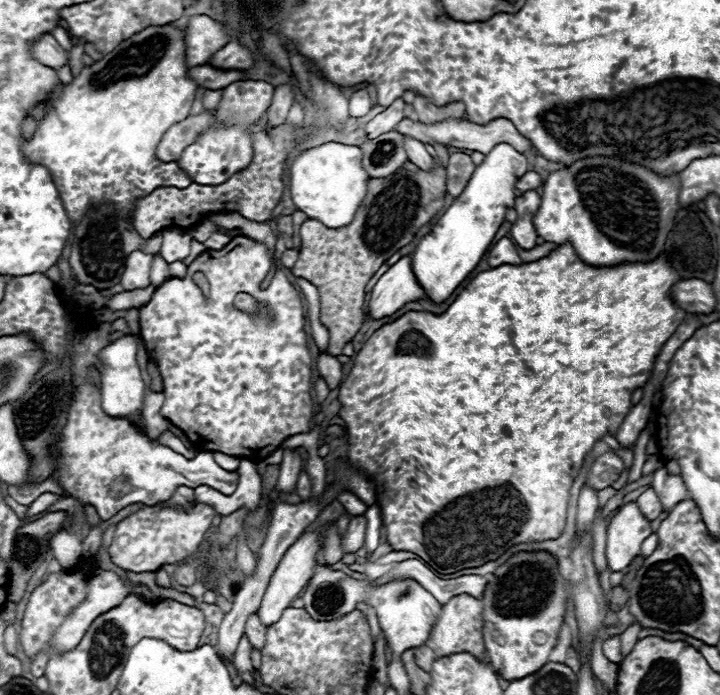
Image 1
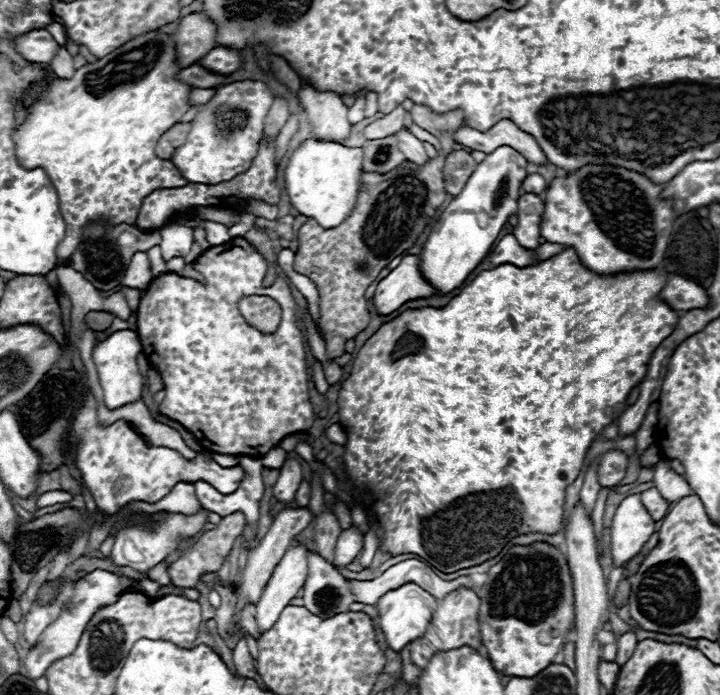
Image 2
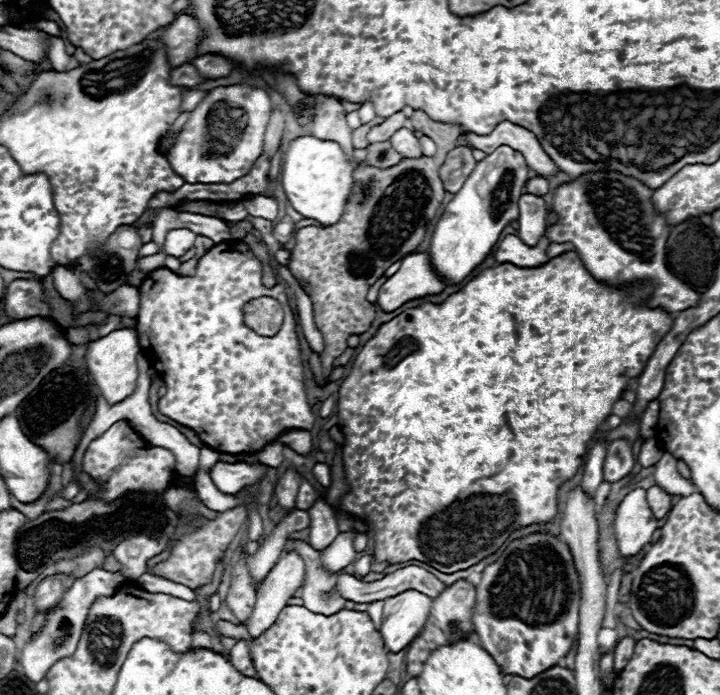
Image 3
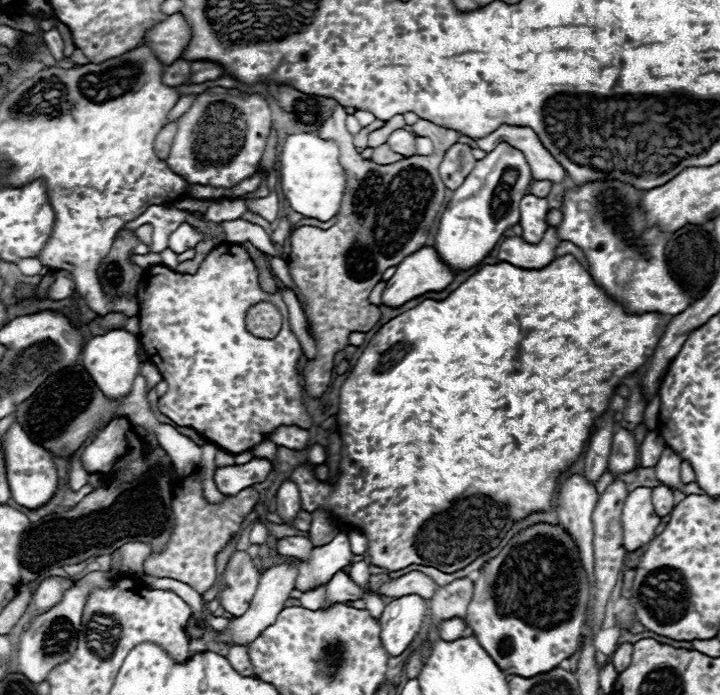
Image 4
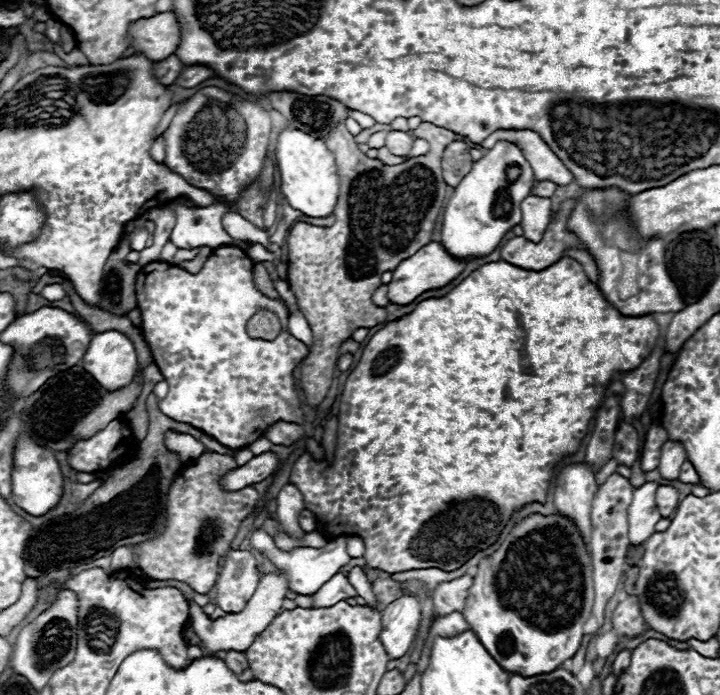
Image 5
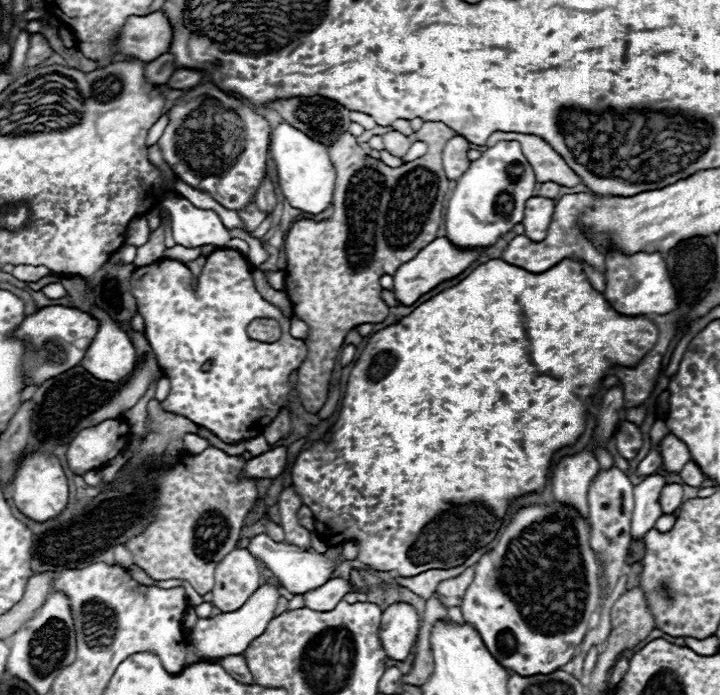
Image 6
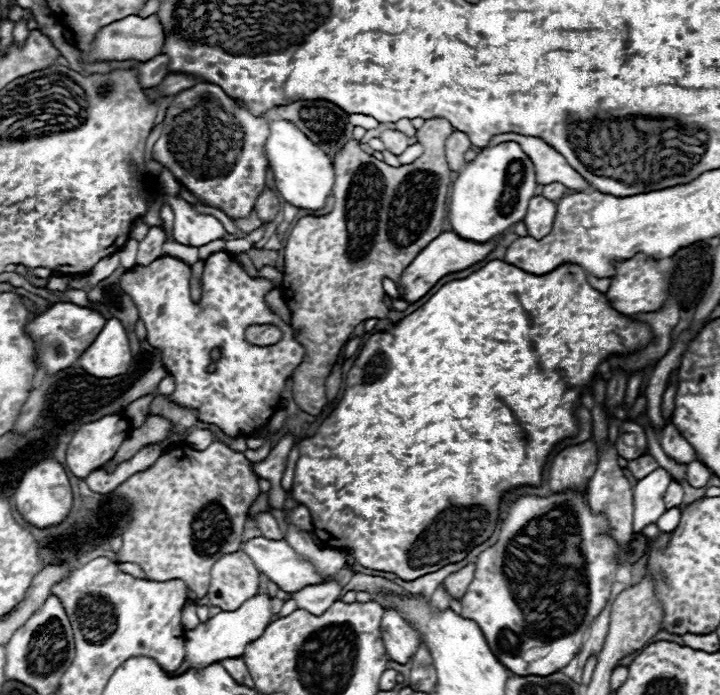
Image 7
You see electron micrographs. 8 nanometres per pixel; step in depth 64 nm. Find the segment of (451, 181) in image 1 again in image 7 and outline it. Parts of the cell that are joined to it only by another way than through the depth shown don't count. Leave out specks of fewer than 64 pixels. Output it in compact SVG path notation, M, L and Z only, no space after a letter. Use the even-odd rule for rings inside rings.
M454 130L452 136L446 140L446 162L452 172L460 172L466 166L464 154L472 148L472 142L464 132Z

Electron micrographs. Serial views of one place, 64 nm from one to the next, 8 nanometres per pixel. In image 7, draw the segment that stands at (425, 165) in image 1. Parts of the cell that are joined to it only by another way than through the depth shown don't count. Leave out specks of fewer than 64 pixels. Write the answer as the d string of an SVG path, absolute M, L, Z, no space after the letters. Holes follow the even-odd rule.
M384 130L380 134L380 140L384 142L386 150L392 152L392 154L396 154L396 156L400 156L408 148L408 136L404 136L398 130Z

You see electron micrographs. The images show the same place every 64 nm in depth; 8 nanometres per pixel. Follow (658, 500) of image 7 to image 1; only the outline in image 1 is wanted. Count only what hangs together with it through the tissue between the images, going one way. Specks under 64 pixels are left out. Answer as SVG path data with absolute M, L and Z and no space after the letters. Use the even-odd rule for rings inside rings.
M636 502L624 504L606 530L606 562L612 572L624 570L640 556L642 542L652 534L650 522L640 514Z

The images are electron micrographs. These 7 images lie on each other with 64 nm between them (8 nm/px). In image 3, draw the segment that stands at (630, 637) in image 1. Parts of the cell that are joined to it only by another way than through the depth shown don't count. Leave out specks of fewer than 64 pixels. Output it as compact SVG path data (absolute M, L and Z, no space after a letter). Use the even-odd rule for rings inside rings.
M630 636L622 638L622 640L616 644L616 650L614 650L614 668L616 668L616 670L622 670L622 668L628 664L628 660L632 658L634 646L636 646L636 640L630 638Z

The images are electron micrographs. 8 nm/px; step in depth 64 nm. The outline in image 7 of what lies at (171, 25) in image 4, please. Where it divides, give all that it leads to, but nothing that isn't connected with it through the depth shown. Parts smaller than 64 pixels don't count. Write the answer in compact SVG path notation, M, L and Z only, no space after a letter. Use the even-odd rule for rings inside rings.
M152 14L148 18L128 16L128 18L122 18L120 22L108 24L104 30L100 30L100 34L96 36L92 52L90 54L82 52L82 58L90 60L90 62L104 62L104 60L138 60L138 62L146 62L146 60L150 60L150 58L154 58L162 52L164 38L166 38L166 34L164 34L164 28L162 28L156 14Z

